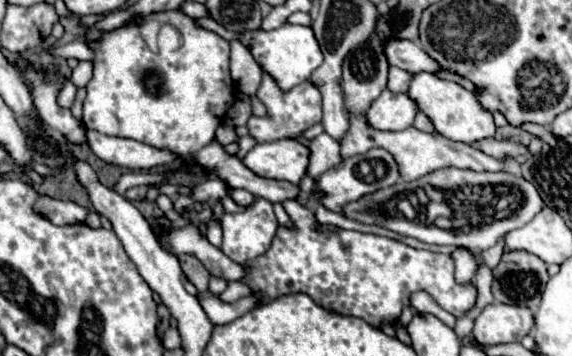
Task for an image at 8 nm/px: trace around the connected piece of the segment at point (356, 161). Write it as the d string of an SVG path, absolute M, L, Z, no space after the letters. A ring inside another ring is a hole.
M372 148L368 150L366 154L360 154L360 156L352 156L348 160L344 160L342 164L330 168L328 172L324 172L318 182L316 182L316 190L322 190L324 196L322 196L322 204L332 210L332 212L340 212L344 204L352 202L352 200L358 200L366 194L372 194L380 188L386 188L386 186L392 186L400 180L400 170L398 170L398 164L394 160L394 156L390 156L390 152L386 152L384 148Z

